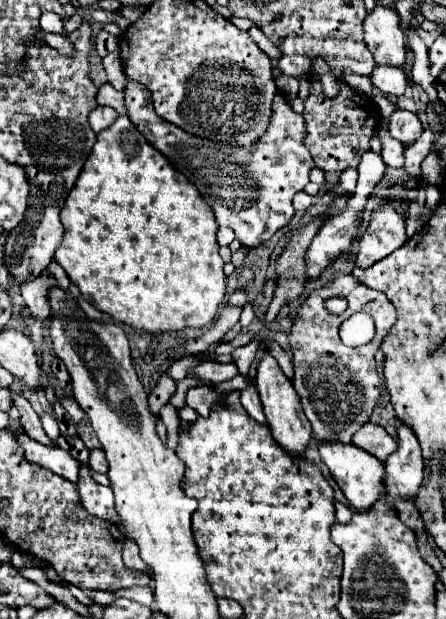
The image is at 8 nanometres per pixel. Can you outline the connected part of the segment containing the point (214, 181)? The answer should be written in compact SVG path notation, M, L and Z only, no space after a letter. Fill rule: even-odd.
M126 82L124 100L128 118L138 128L138 132L144 134L144 138L156 150L160 150L176 170L180 170L188 180L196 184L196 188L202 192L202 198L212 206L216 222L220 226L232 228L236 238L244 246L254 248L262 244L290 222L290 218L294 216L292 198L308 184L308 174L314 168L314 160L304 146L304 116L296 114L282 94L276 94L268 130L264 132L260 144L252 148L214 148L208 144L202 146L204 142L200 138L156 116L152 108L152 94L140 82ZM232 178L248 180L232 182Z

